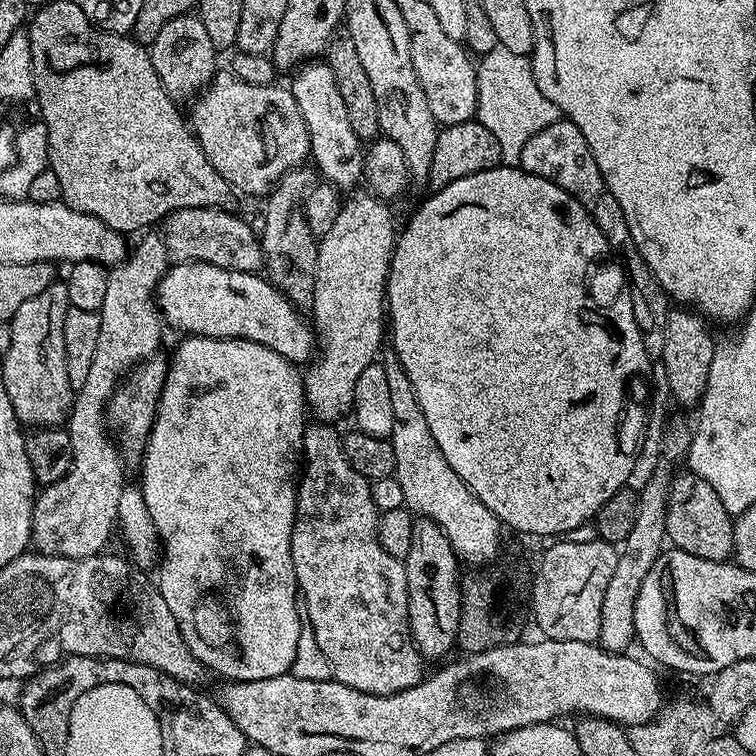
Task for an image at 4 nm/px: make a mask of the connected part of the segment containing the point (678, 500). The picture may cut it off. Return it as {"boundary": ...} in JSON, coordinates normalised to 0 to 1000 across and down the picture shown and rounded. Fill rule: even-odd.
{"boundary":[[[914,622],[890,628],[889,640],[884,644],[881,701],[882,718],[889,718],[888,724],[893,729],[918,733],[918,738],[934,738],[939,743],[963,743],[970,739],[970,679],[963,677],[960,669],[955,669],[955,659],[944,653],[944,643],[923,632]]]}

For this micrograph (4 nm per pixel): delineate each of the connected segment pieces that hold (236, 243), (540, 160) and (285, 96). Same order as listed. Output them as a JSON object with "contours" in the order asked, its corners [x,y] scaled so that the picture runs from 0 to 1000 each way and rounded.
{"contours":[[[[242,275],[241,278],[228,280],[224,283],[224,286],[217,287],[214,292],[214,311],[217,313],[217,324],[220,325],[224,340],[226,340],[226,343],[235,349],[246,349],[250,344],[255,344],[257,347],[272,347],[278,352],[294,352],[299,357],[343,361],[345,356],[349,354],[349,332],[347,331],[347,325],[344,324],[344,313],[341,311],[340,303],[337,300],[333,303],[332,299],[328,298],[320,287],[311,286],[310,282],[311,279],[298,278],[294,275]]],[[[739,156],[706,177],[696,188],[696,193],[690,194],[687,221],[733,241],[739,249],[749,251],[749,257],[758,259],[778,279],[780,288],[786,288],[791,304],[796,304],[811,331],[832,327],[833,299],[828,299],[828,283],[823,283],[817,262],[807,257],[802,235],[796,235],[796,225],[791,225],[791,214],[786,214],[786,204],[780,193],[775,193],[775,183],[770,183],[770,172],[765,172],[757,159]]],[[[291,93],[253,139],[251,168],[255,180],[265,189],[278,220],[283,220],[283,225],[288,225],[288,230],[294,230],[294,235],[299,235],[313,255],[353,261],[377,230],[398,221],[409,210],[410,177],[399,157],[399,146],[394,146],[394,135],[389,135],[385,115],[369,116],[368,112],[361,108],[352,114],[336,114],[331,108],[320,108],[320,103],[307,99],[306,94]]]]}

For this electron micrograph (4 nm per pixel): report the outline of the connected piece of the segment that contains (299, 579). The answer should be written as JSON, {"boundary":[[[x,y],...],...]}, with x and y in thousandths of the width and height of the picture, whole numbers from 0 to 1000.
{"boundary":[[[413,558],[402,569],[402,591],[399,594],[399,628],[394,635],[392,648],[392,684],[389,685],[389,701],[384,712],[384,733],[389,738],[389,759],[392,761],[392,775],[396,782],[402,783],[409,807],[410,828],[414,829],[422,858],[431,865],[431,872],[439,882],[438,898],[452,902],[468,913],[479,913],[484,918],[496,921],[515,921],[532,913],[542,913],[553,901],[560,899],[563,893],[562,880],[558,877],[556,861],[545,847],[545,836],[540,832],[540,782],[537,780],[537,754],[534,742],[511,733],[497,710],[500,690],[503,689],[504,673],[497,672],[497,661],[492,657],[493,642],[483,630],[474,627],[468,616],[455,599],[455,585],[451,573],[443,571],[440,562],[434,558]]]}

